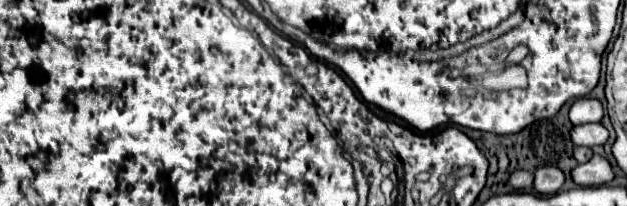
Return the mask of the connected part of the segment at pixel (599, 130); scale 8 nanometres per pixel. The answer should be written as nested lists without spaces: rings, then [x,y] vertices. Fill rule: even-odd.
[[[581,124],[571,130],[571,140],[575,146],[597,146],[605,144],[609,138],[609,130],[603,124]]]

